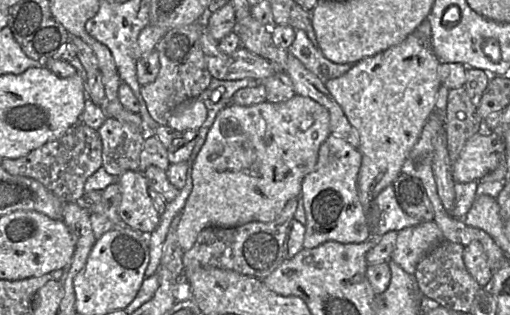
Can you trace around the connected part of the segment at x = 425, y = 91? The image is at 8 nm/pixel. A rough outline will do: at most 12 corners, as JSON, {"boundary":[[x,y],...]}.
{"boundary":[[412,33],[324,82],[359,132],[358,194],[402,165],[442,86]]}

